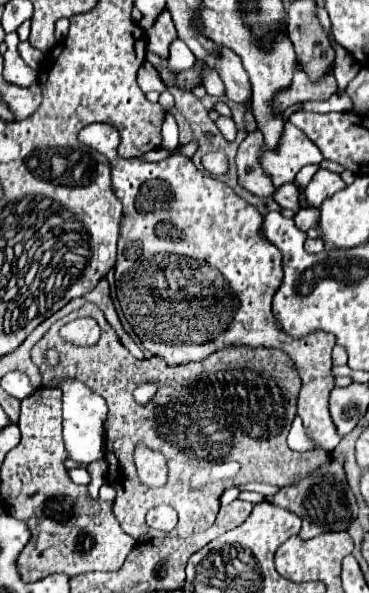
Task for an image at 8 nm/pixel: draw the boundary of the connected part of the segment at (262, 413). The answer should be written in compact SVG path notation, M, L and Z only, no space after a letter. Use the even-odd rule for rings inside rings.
M86 304L86 306L82 306L82 308L78 308L78 310L74 310L72 314L68 314L66 316L66 322L70 322L70 320L74 320L74 318L80 318L80 316L90 316L90 318L94 318L96 322L100 322L100 330L102 330L102 334L100 334L100 340L94 344L94 346L74 346L74 344L70 344L70 342L64 342L62 338L60 338L60 334L58 334L58 330L60 330L60 326L64 326L64 324L60 324L60 322L54 322L52 326L50 326L50 330L36 342L36 346L32 348L32 362L40 368L40 372L42 372L42 378L44 378L44 384L50 384L50 380L64 380L64 378L78 378L78 380L82 380L90 390L94 390L96 394L100 394L106 402L108 402L108 418L106 418L106 422L104 422L104 430L106 430L106 462L108 462L108 476L106 476L106 480L116 488L116 500L114 500L114 514L116 514L116 518L118 518L118 522L120 522L120 526L130 534L130 536L134 536L134 538L138 538L138 536L144 536L144 534L148 534L148 536L154 536L154 532L152 532L152 528L148 528L148 524L146 524L146 512L150 510L150 508L154 508L154 506L158 506L158 504L170 504L172 508L176 508L176 512L178 512L178 524L176 524L176 528L170 532L172 536L176 534L176 532L184 532L184 536L178 536L178 538L186 538L186 536L190 536L190 534L198 534L198 532L204 532L210 524L214 524L214 520L216 520L216 514L218 514L218 508L220 508L220 496L222 496L222 492L226 490L226 488L232 488L232 486L226 486L226 484L206 484L206 486L202 486L202 494L192 494L194 490L190 488L190 476L194 474L194 470L196 470L196 466L198 464L202 464L202 462L218 462L218 460L236 460L238 464L240 464L240 472L238 472L238 476L236 476L236 484L240 484L240 482L252 482L252 480L256 480L256 482L266 482L266 484L274 484L274 486L286 486L286 484L292 484L294 480L298 480L298 478L302 478L302 476L306 476L306 474L310 474L314 468L318 468L318 466L324 466L328 460L330 460L330 452L326 452L326 450L320 450L320 448L316 448L316 450L308 450L308 452L292 452L290 448L288 448L288 444L286 444L286 436L288 436L288 432L290 432L290 426L292 426L292 420L296 418L296 402L298 402L298 392L300 392L300 378L298 378L298 370L296 370L296 366L294 366L294 362L290 360L290 356L288 354L284 354L282 350L276 350L276 348L248 348L248 346L228 346L228 348L222 348L222 350L216 350L214 354L210 354L208 358L204 358L204 360L200 360L200 362L188 362L188 364L182 364L182 366L168 366L162 358L146 358L146 360L136 360L124 346L122 346L122 342L120 342L120 338L116 336L116 332L112 330L112 326L106 322L106 318L104 318L104 314L102 314L102 310L98 308L98 306L94 306L94 304ZM48 348L56 348L56 352L60 354L60 358L58 358L58 364L56 366L48 366L46 364L46 350ZM142 382L154 382L154 384L158 384L158 392L156 392L156 396L154 396L154 400L148 404L148 406L138 406L136 402L134 402L134 398L132 398L132 392L134 392L134 388L138 386L138 384L142 384ZM138 442L144 442L148 448L152 448L152 450L160 450L166 458L168 458L168 468L170 468L170 472L168 472L168 482L162 486L162 488L148 488L148 486L144 486L142 482L140 482L140 478L138 478L138 474L136 474L136 466L134 466L134 448L136 448L136 444Z

